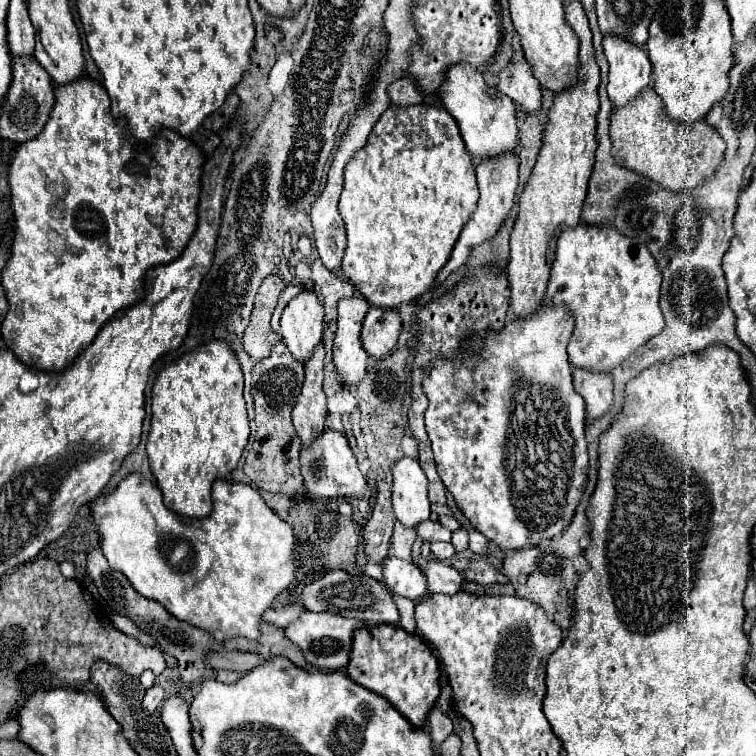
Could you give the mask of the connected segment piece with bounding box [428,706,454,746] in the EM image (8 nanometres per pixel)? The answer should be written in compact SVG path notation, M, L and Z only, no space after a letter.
M438 706L432 708L428 722L430 722L430 726L432 726L432 742L434 742L436 746L440 746L440 744L452 734L452 730L454 730L454 728L452 728L452 720L450 720L446 714L442 714L442 712L438 710Z

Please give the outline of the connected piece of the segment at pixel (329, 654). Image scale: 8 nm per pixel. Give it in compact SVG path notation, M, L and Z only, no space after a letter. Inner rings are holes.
M304 612L296 622L292 622L284 632L286 636L296 642L296 646L302 648L304 656L308 656L308 662L316 668L324 670L344 670L350 662L352 652L352 640L354 632L362 626L368 628L366 622L356 618L344 618L340 614L316 614L316 612Z

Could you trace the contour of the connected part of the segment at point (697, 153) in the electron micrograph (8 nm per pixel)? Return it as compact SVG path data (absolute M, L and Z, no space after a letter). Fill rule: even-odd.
M652 88L644 90L636 102L624 106L624 110L614 110L610 116L610 140L612 158L618 166L634 170L670 190L680 194L686 188L696 188L710 180L720 168L726 152L726 144L720 134L706 122L696 122L696 126L680 126L664 114L660 96Z

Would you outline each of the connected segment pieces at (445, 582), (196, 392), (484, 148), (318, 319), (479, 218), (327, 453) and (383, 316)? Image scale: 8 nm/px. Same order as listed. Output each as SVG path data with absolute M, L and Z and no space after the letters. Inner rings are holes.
M432 560L422 570L426 574L430 594L458 594L458 592L464 592L464 588L462 588L464 576L456 568L452 568L450 564L440 562L440 560Z
M222 340L210 342L196 352L184 354L174 364L168 364L156 378L152 388L152 428L146 442L152 474L164 496L164 504L180 518L202 520L212 514L212 484L220 478L230 478L248 444L250 428L246 402L242 396L244 378L240 362Z
M452 66L446 74L446 82L440 90L444 108L456 118L466 148L478 166L482 160L492 160L500 156L510 156L520 152L520 132L516 120L516 104L506 96L486 84L484 74L472 70L470 66Z
M302 290L282 312L280 334L282 342L290 350L290 354L306 364L316 346L322 342L324 330L324 308L318 302L318 296L310 290Z
M504 158L504 162L482 162L476 168L476 178L478 178L478 190L480 190L480 200L476 206L476 212L472 220L464 226L452 256L448 260L448 266L444 268L444 276L456 272L460 266L466 264L470 258L470 250L474 246L480 246L482 242L488 242L496 236L496 232L502 228L504 220L508 218L512 206L514 206L514 196L516 196L516 186L518 186L518 158Z
M326 430L326 434L322 434L320 440L314 442L312 448L302 450L300 452L300 470L304 474L306 480L306 488L310 490L310 494L320 496L320 498L334 498L334 496L342 496L342 498L370 498L370 488L368 482L364 478L364 474L358 468L356 456L348 444L348 440L344 438L344 434L336 432L336 430Z
M370 308L362 322L362 348L374 360L392 356L402 330L402 320L396 310Z

